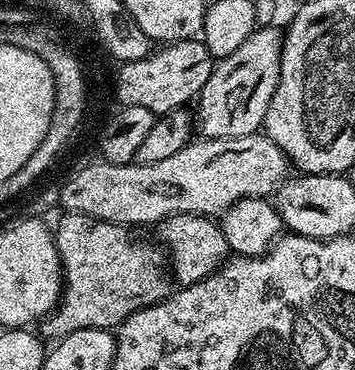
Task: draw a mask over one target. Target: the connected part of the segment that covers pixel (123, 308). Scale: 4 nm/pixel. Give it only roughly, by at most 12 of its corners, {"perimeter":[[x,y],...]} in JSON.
{"perimeter":[[65,212],[46,337],[116,329],[170,295],[157,244]]}

